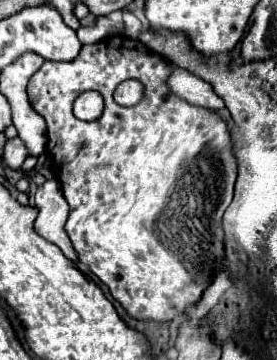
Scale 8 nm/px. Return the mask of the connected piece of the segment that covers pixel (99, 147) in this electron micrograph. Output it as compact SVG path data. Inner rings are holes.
M113 35L113 37L103 39L101 43L85 45L73 63L45 61L43 67L29 79L29 85L27 85L27 93L29 93L29 99L33 101L33 109L47 123L47 155L51 159L51 171L57 175L63 195L69 203L69 219L65 223L65 231L67 231L75 251L79 253L79 261L85 263L109 287L109 293L113 295L115 301L121 303L121 307L129 313L129 317L139 319L139 321L159 321L159 323L173 321L175 317L183 315L193 303L197 303L201 299L203 291L211 285L215 275L225 269L225 265L221 261L225 257L225 237L223 237L221 217L233 201L233 189L235 189L235 179L237 179L237 159L233 153L233 143L231 143L227 123L217 113L203 109L203 107L195 107L195 105L179 99L177 95L173 95L167 87L167 79L171 75L171 69L173 69L173 65L169 59L157 55L155 51L145 47L141 41L125 37L125 35ZM127 79L137 79L143 83L143 99L133 107L121 107L113 101L115 87ZM89 89L99 91L103 95L105 109L103 109L103 115L95 121L79 121L77 117L73 117L73 101L83 91L89 91Z

